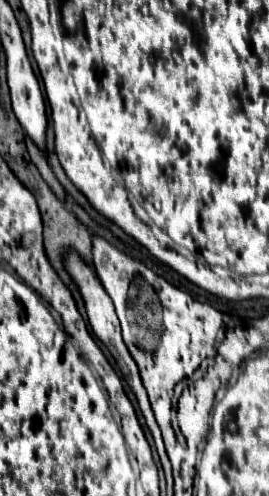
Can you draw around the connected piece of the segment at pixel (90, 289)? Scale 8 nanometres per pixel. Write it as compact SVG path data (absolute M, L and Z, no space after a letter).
M66 250L66 252L64 252L64 268L66 268L66 272L68 272L70 278L72 278L72 282L78 286L78 290L80 290L80 294L82 294L82 300L84 300L84 306L86 306L86 314L88 314L88 322L90 322L92 332L94 332L94 334L98 336L98 340L102 340L104 346L110 350L110 354L112 354L112 358L114 358L114 362L116 362L120 374L124 376L124 380L128 382L128 386L132 388L132 392L136 394L136 400L138 400L140 410L142 410L142 414L144 414L144 418L146 418L146 424L148 424L148 428L150 428L150 432L152 432L152 436L154 436L154 444L156 444L156 450L158 450L158 456L160 456L160 464L162 464L162 468L164 468L164 472L166 472L166 478L170 480L170 470L172 470L172 468L170 468L170 462L168 462L168 458L166 458L166 450L164 450L164 442L162 442L162 436L160 436L160 428L158 428L156 418L154 418L154 412L152 412L152 408L150 408L148 394L146 394L146 390L144 390L144 386L142 386L142 380L140 380L140 374L138 374L138 366L136 366L136 362L132 360L132 356L130 356L126 344L122 342L120 322L118 322L118 318L116 318L112 300L108 298L106 290L100 286L100 280L98 280L98 276L96 276L96 272L92 270L92 266L86 264L84 260L80 260L78 254L76 254L76 250Z

